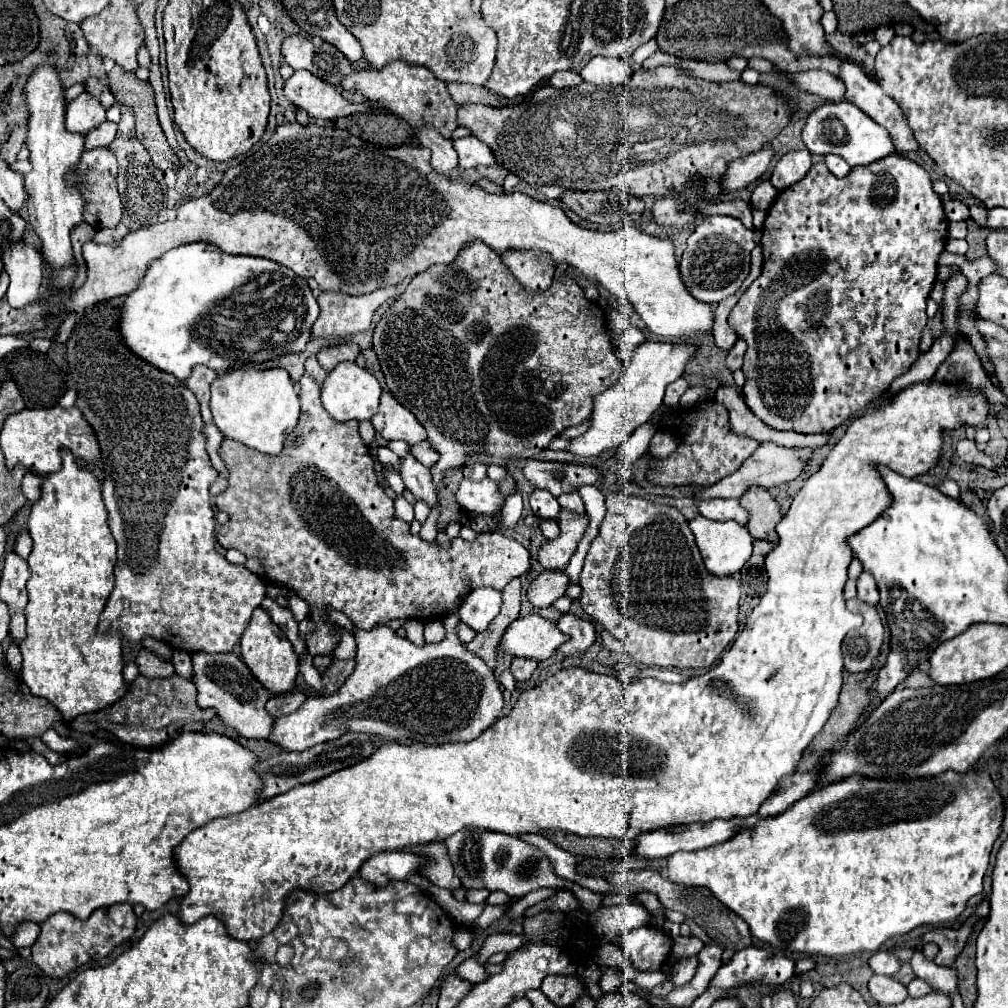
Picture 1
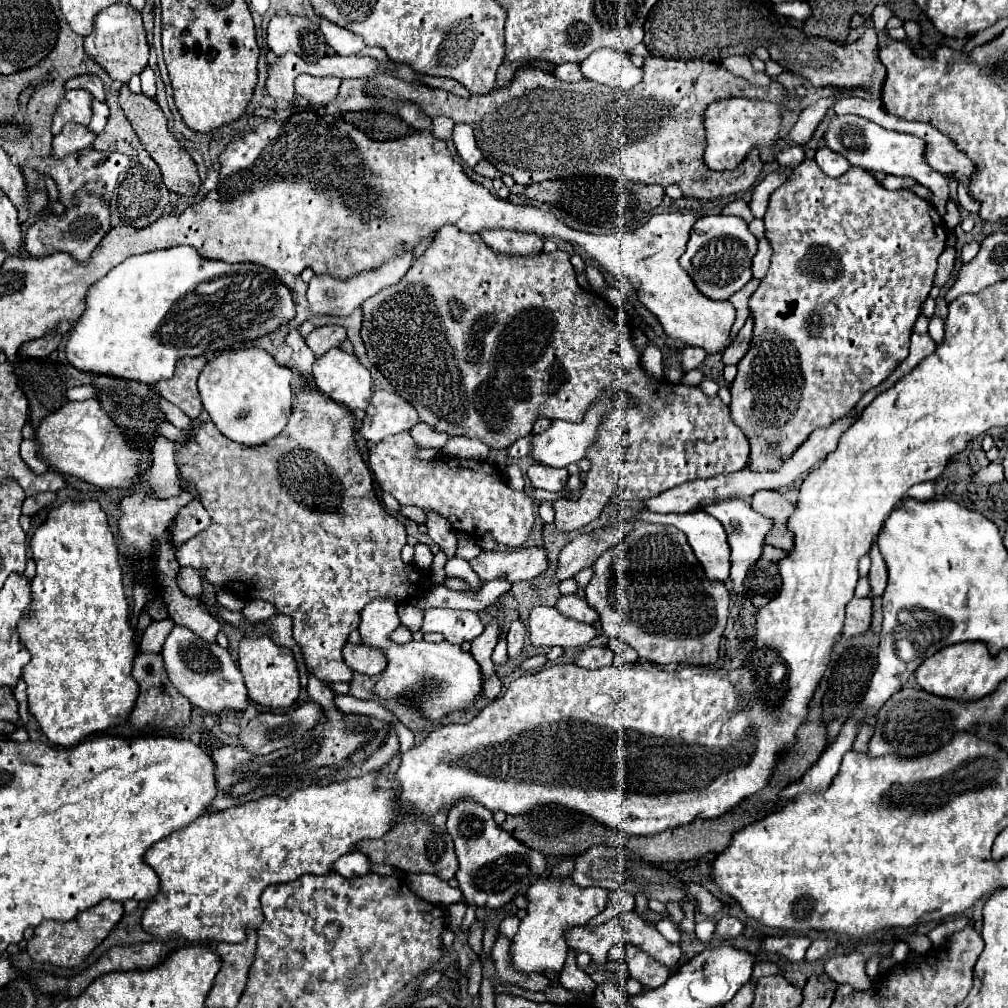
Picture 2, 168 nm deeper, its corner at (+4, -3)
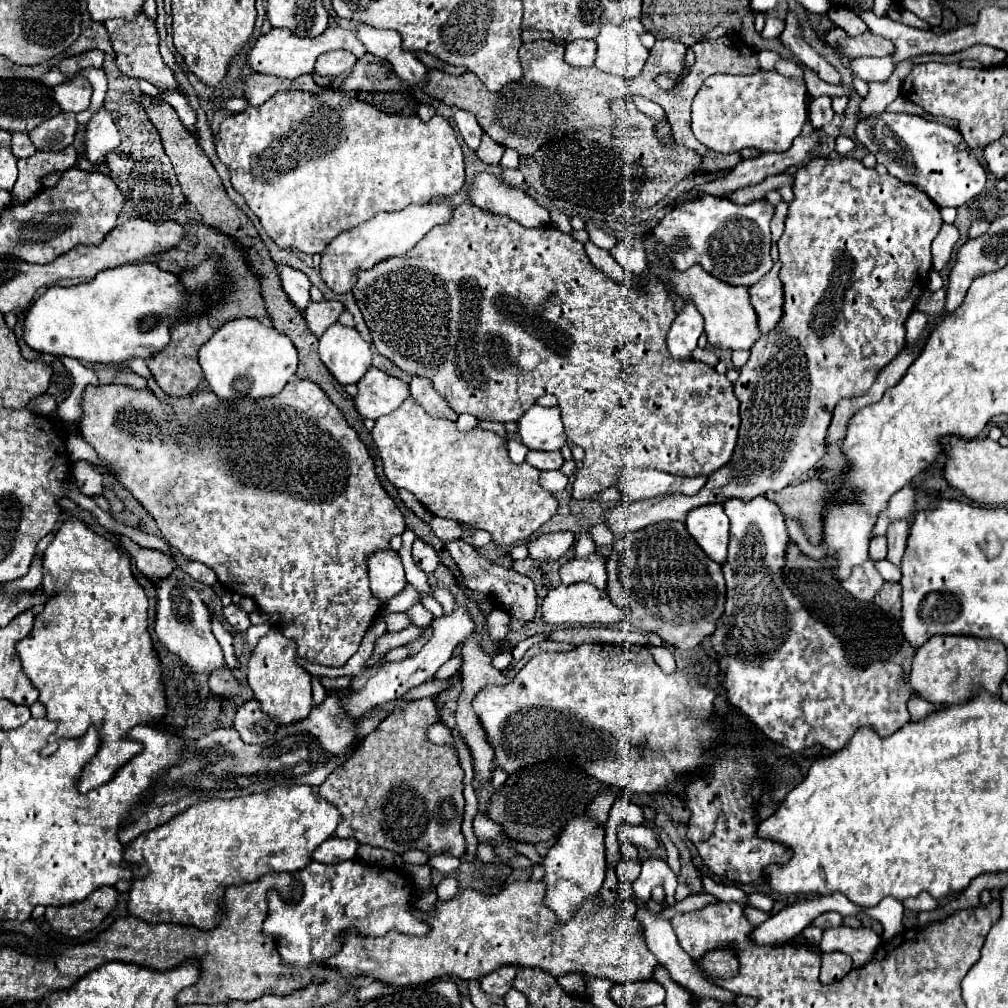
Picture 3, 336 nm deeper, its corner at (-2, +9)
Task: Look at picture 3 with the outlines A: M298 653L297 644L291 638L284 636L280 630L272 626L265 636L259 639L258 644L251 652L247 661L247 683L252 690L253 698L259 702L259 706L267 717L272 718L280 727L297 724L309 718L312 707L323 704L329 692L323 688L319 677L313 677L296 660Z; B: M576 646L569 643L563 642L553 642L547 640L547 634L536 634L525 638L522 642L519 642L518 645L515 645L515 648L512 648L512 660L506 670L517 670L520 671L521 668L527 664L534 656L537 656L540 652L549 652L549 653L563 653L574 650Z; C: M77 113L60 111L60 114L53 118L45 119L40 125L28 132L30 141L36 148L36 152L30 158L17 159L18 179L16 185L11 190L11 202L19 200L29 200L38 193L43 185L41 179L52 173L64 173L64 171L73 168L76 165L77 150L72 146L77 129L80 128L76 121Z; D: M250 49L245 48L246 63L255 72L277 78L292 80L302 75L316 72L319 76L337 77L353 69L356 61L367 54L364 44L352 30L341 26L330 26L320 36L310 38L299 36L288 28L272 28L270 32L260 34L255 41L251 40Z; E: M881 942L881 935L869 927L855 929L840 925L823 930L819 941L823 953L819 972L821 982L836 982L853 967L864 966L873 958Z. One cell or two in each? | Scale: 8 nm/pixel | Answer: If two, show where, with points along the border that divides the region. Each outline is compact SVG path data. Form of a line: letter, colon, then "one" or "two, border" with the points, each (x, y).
A: two, border (313, 677), (310, 680), (310, 689), (312, 701), (315, 704)
B: two, border (546, 640), (532, 645), (517, 662), (516, 669)
C: two, border (71, 145), (58, 151), (36, 151)
D: two, border (358, 59), (348, 49), (331, 49), (322, 53), (315, 60), (314, 71)
E: two, border (823, 953), (842, 950), (851, 957), (853, 966)

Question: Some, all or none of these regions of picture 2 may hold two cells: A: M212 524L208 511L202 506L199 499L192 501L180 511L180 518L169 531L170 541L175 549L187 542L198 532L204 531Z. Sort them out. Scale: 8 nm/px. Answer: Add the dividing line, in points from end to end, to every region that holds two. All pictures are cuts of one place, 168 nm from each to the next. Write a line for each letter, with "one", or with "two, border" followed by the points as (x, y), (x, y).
A: one

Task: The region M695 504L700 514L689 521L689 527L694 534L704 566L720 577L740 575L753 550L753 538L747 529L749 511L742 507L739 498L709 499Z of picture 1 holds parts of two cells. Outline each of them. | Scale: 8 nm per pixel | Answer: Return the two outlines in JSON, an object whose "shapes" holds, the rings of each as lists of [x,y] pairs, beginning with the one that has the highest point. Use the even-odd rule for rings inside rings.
{"shapes":[[[[739,498],[709,499],[695,502],[702,516],[714,521],[735,521],[739,525],[747,526],[749,511],[742,507]]],[[[699,514],[689,521],[689,527],[694,534],[696,546],[701,553],[704,566],[712,574],[720,577],[741,574],[742,567],[745,567],[745,563],[753,550],[753,538],[747,526],[739,525],[731,520],[714,521]]]]}

